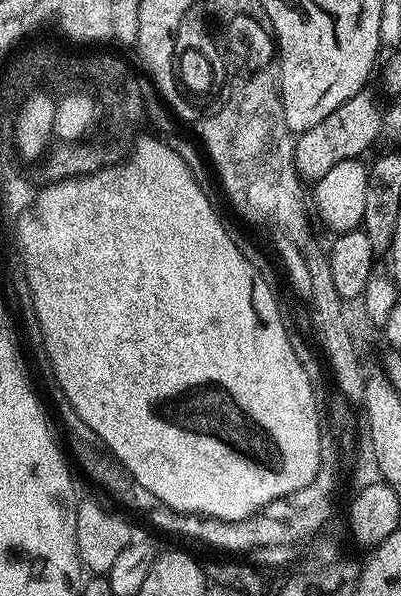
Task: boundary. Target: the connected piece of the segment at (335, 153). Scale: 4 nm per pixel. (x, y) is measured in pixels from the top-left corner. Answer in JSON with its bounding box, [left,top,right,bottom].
[294,91,383,183]

